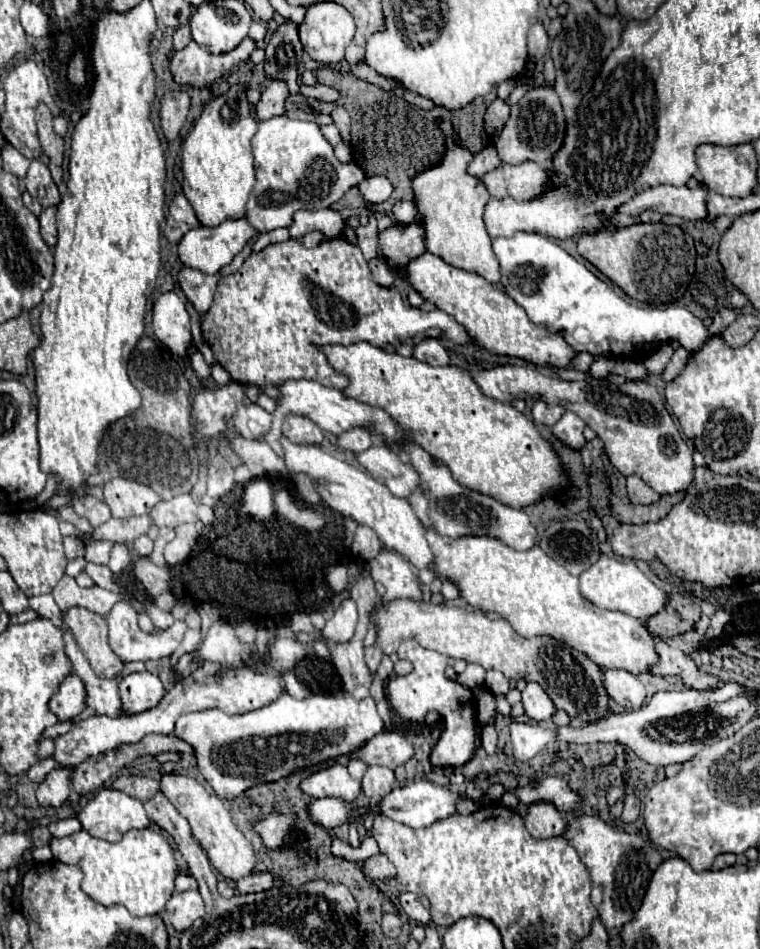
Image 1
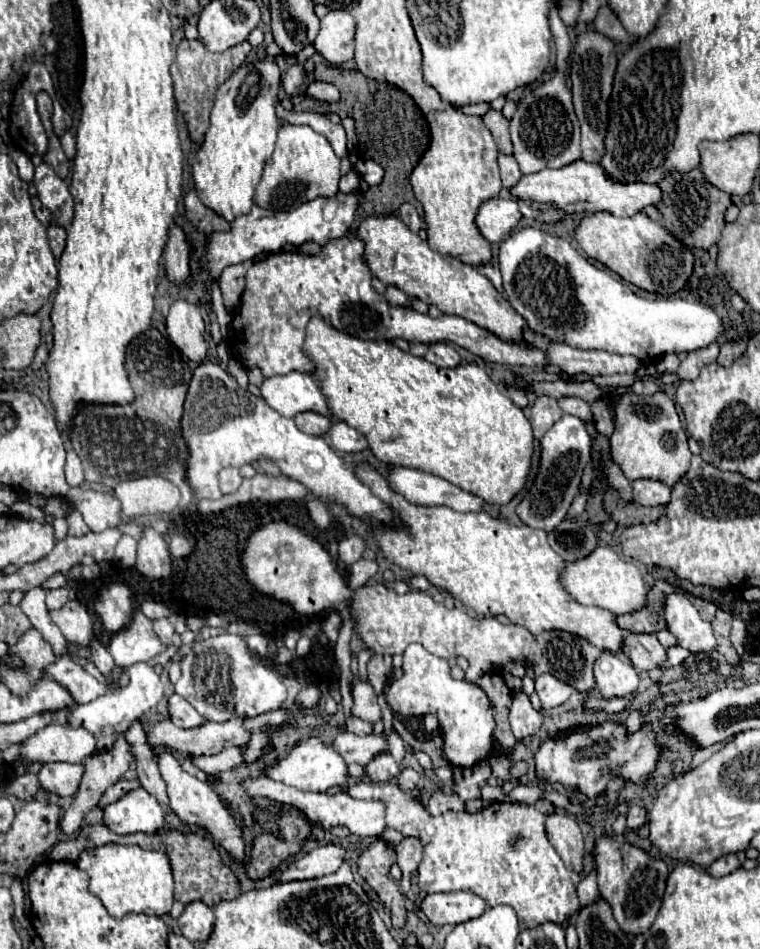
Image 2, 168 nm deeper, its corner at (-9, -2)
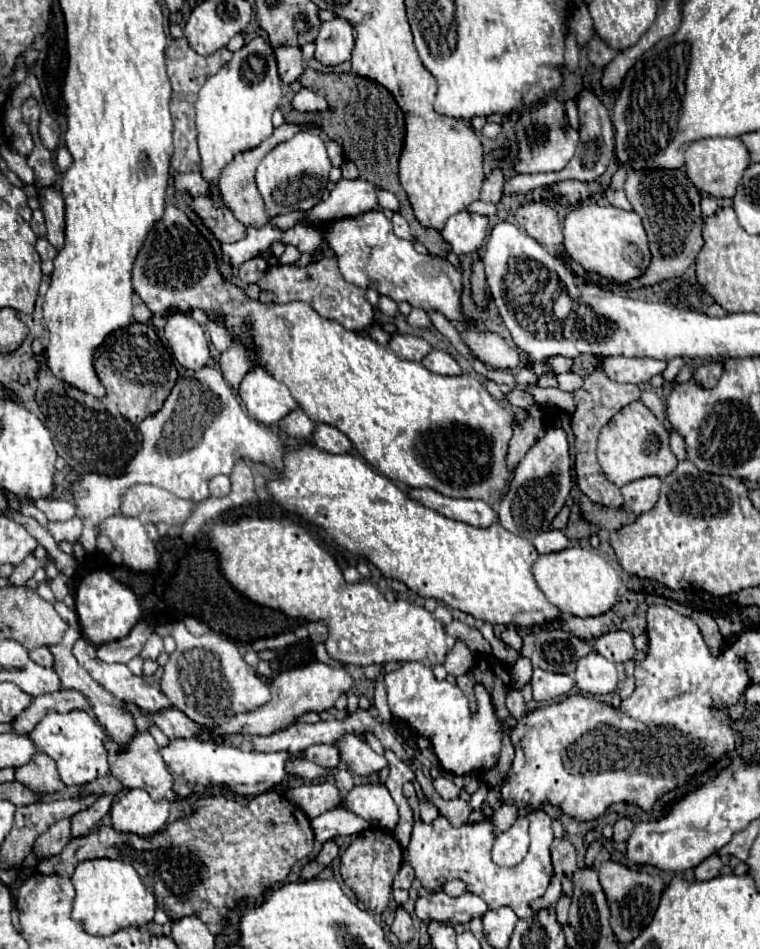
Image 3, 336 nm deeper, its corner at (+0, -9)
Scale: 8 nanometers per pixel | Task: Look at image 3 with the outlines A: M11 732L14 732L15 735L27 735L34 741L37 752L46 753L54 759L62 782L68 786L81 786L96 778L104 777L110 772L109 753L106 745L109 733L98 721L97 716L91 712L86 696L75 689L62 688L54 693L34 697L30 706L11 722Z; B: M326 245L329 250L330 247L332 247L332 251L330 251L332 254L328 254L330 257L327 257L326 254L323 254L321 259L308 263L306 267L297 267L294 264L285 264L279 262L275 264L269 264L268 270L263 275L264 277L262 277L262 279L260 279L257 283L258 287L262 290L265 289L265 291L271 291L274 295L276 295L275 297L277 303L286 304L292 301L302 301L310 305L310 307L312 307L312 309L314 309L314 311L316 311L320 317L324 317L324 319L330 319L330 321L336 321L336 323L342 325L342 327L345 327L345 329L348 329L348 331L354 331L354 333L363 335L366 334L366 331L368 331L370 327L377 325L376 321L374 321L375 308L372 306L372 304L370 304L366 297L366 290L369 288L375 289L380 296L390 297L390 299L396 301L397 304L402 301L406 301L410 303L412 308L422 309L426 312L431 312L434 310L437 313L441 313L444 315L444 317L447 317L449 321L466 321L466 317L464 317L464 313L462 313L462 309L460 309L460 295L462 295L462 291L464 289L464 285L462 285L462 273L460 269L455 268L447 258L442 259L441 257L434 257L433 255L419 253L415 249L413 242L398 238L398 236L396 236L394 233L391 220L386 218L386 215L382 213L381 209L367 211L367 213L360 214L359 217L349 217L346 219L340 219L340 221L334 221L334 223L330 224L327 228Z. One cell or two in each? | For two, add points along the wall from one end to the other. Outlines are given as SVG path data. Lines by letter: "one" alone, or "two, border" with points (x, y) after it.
A: two, border (90, 712), (77, 708), (63, 713), (51, 711), (28, 735)
B: two, border (331, 254), (336, 258), (339, 271), (343, 277), (365, 290)

